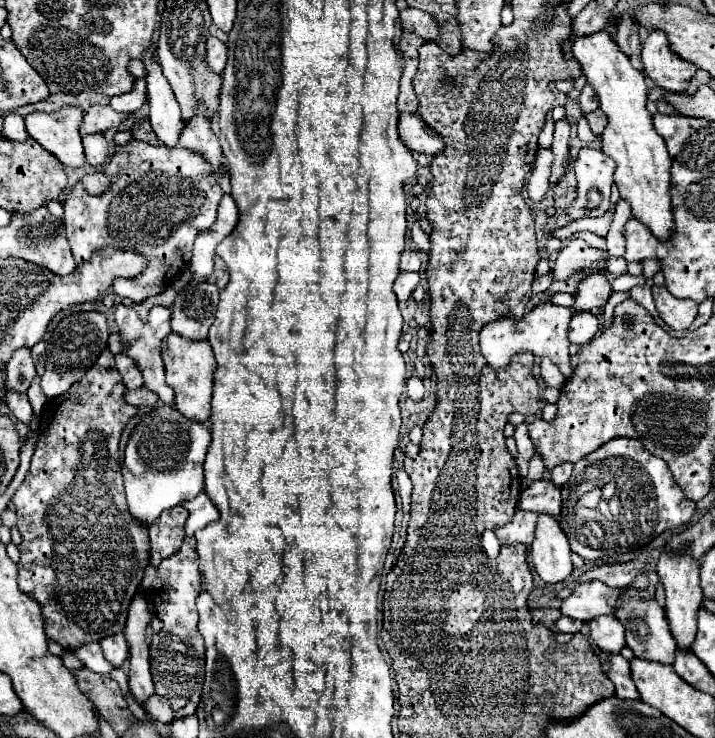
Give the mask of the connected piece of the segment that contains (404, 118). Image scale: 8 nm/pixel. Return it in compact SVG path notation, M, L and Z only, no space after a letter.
M408 112L400 114L398 134L400 134L402 142L404 142L412 152L436 156L438 152L444 150L442 138L440 138L434 130L430 130L418 114L408 114Z

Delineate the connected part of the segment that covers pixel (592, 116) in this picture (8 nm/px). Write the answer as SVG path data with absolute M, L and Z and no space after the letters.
M600 108L594 110L594 112L590 112L590 114L586 114L586 120L588 120L588 124L590 124L590 128L592 128L592 132L596 136L600 136L602 130L606 128L606 114Z

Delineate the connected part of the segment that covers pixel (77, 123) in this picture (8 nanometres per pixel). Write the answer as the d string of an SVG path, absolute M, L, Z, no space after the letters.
M68 106L58 112L32 112L26 116L28 136L54 154L64 166L82 168L86 164L82 148L82 110Z

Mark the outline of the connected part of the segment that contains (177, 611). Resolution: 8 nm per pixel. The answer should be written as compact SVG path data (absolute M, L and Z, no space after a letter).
M186 536L182 548L172 554L170 558L164 558L158 566L158 574L156 574L156 582L154 582L154 590L152 590L152 604L154 604L154 614L162 620L162 630L158 634L152 636L152 644L150 644L150 668L152 668L152 678L154 678L154 686L156 686L156 694L168 698L168 702L172 704L174 716L182 718L182 716L190 716L194 714L198 702L200 702L200 694L202 694L202 684L204 684L204 638L198 632L198 612L196 612L196 598L200 594L200 570L198 570L198 552L196 552L196 538L194 536Z

